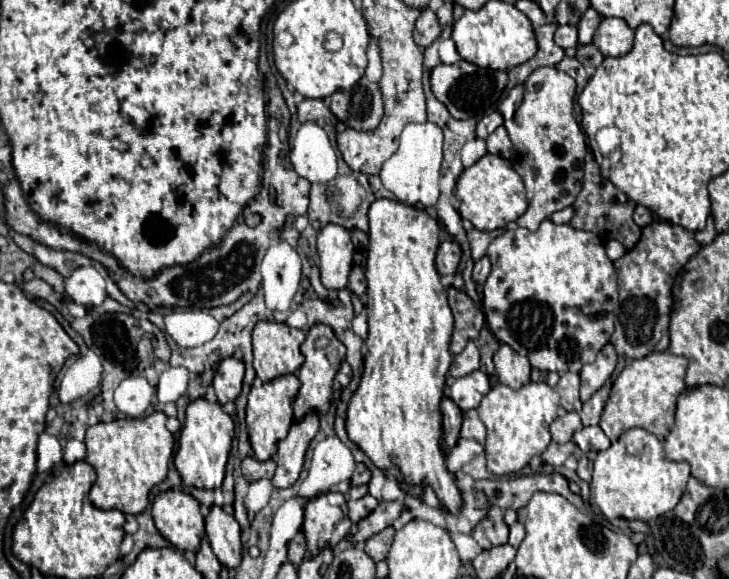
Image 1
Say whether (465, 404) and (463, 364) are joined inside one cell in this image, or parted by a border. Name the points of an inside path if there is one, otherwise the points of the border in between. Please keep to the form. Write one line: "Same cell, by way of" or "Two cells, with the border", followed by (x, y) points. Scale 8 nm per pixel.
Two cells, with the border (452, 380), (461, 378), (462, 376), (467, 376), (468, 374), (470, 374), (470, 372), (475, 372), (479, 369)

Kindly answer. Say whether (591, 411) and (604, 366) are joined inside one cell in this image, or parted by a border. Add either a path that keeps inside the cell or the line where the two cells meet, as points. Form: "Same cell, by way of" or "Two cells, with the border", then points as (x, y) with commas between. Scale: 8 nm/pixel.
Two cells, with the border (583, 403), (586, 403), (588, 400), (590, 400), (590, 398), (598, 390), (600, 390), (600, 388), (602, 388), (604, 384), (607, 384), (611, 380)

